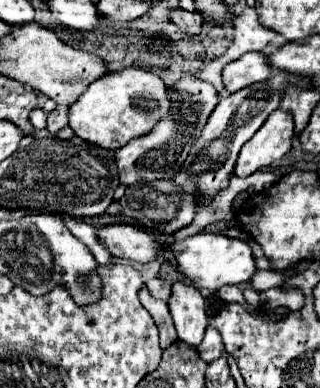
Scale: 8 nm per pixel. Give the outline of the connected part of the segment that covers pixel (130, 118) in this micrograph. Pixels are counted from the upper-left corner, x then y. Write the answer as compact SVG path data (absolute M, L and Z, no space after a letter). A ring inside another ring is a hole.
M127 68L119 72L107 72L79 96L79 100L69 108L69 126L75 136L107 148L117 150L125 146L131 138L147 134L163 116L169 114L167 86L163 80L141 68Z

